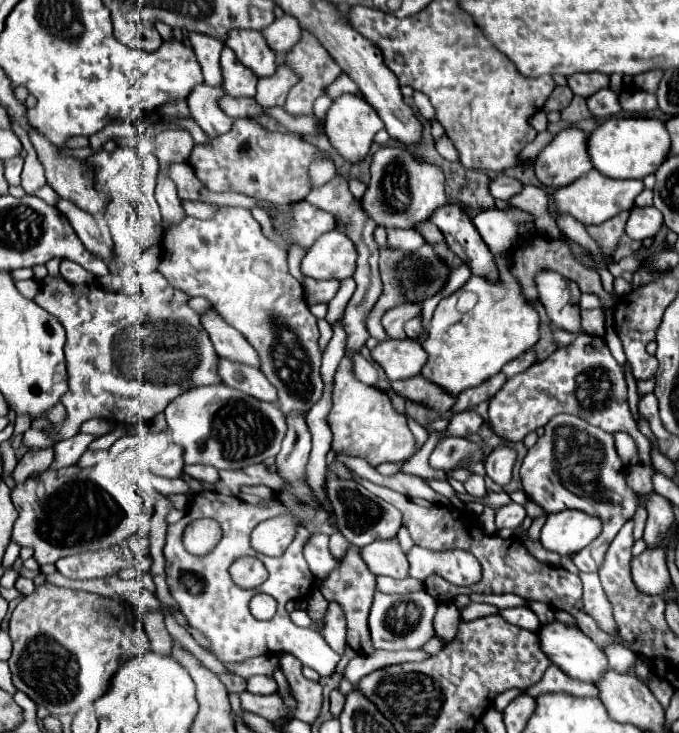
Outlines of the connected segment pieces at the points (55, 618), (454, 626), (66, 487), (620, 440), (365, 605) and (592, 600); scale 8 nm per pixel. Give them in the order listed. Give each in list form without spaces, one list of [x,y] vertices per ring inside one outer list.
[[[44,581],[36,591],[24,597],[10,617],[10,639],[12,639],[12,657],[8,659],[12,681],[18,691],[26,693],[38,707],[48,709],[52,715],[76,713],[84,705],[92,705],[104,691],[120,665],[120,659],[136,657],[150,649],[148,637],[142,627],[122,625],[124,605],[112,597],[102,597],[88,591],[76,591],[68,587],[58,587],[50,581]]]
[[[440,603],[438,613],[434,617],[434,631],[436,635],[444,637],[446,643],[450,643],[458,631],[460,621],[462,621],[462,615],[454,603]]]
[[[124,451],[94,467],[70,465],[28,477],[12,489],[12,503],[18,511],[12,541],[20,547],[32,547],[34,559],[46,565],[68,555],[104,549],[128,539],[150,519],[142,511],[142,475],[148,475],[148,469],[144,471],[140,459],[134,459],[134,451]]]
[[[616,433],[614,435],[614,443],[616,443],[616,451],[618,457],[628,465],[636,465],[638,457],[636,457],[636,445],[632,437],[626,437],[626,433]]]
[[[352,547],[344,557],[346,557],[346,565],[342,565],[342,569],[338,569],[338,573],[332,573],[326,581],[322,581],[318,585],[318,591],[326,597],[326,601],[338,603],[342,607],[344,617],[346,617],[346,641],[348,641],[348,645],[360,655],[370,655],[376,651],[372,645],[372,639],[370,639],[370,629],[368,629],[368,613],[370,613],[372,597],[376,593],[376,575],[372,575],[368,571],[358,549]]]
[[[580,573],[580,579],[584,583],[584,611],[598,623],[602,631],[618,637],[616,621],[612,617],[612,605],[606,599],[600,577],[596,573]]]

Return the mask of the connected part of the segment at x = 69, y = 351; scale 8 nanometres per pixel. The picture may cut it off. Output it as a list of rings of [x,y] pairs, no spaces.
[[[46,277],[40,281],[40,291],[34,297],[42,309],[58,317],[66,329],[66,369],[68,369],[68,393],[62,397],[68,417],[62,425],[54,425],[52,439],[62,441],[80,431],[86,419],[104,419],[112,423],[146,423],[154,419],[156,413],[164,411],[166,405],[182,395],[186,389],[198,385],[220,383],[216,373],[216,351],[204,327],[200,325],[200,315],[192,311],[186,301],[188,295],[178,289],[164,289],[160,299],[144,299],[140,295],[126,295],[100,289],[96,285],[74,285],[66,279]]]

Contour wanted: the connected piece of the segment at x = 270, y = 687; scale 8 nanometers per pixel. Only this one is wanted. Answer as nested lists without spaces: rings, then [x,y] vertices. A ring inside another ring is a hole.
[[[256,675],[248,679],[248,691],[258,695],[272,695],[276,691],[276,681],[264,675]]]

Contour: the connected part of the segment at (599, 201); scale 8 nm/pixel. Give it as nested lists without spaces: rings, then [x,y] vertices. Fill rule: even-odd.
[[[592,169],[590,173],[582,175],[578,181],[556,189],[550,195],[548,201],[548,209],[550,215],[556,219],[558,215],[572,215],[576,221],[584,223],[584,225],[598,225],[614,215],[618,215],[620,211],[630,211],[634,205],[636,195],[644,189],[642,181],[636,179],[626,179],[626,181],[618,181],[618,179],[608,179],[604,175],[600,175],[596,169]]]

